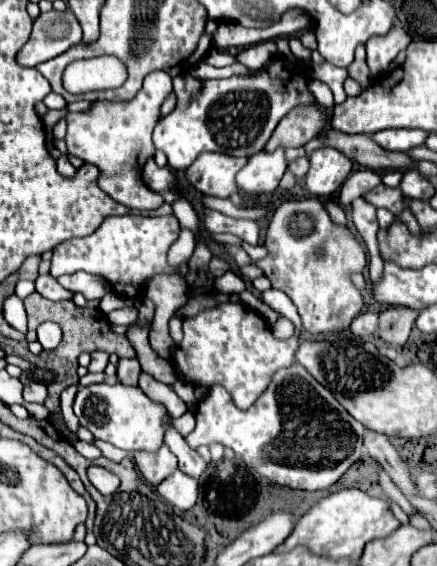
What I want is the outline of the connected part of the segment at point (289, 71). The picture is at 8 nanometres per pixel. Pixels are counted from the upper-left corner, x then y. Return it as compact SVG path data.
M285 57L271 59L257 77L233 75L231 79L211 81L199 81L191 75L174 77L177 103L175 109L157 123L153 143L167 155L169 167L175 171L185 171L205 151L251 157L265 147L281 117L295 105L315 103L307 81L309 77L303 63Z

